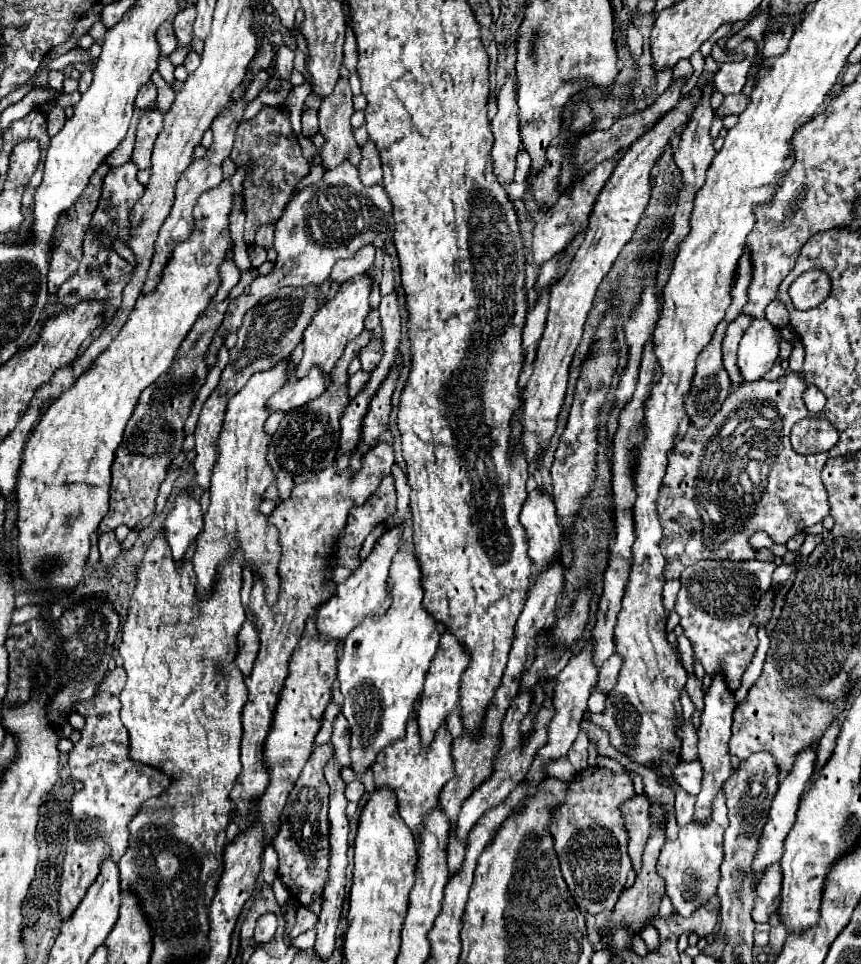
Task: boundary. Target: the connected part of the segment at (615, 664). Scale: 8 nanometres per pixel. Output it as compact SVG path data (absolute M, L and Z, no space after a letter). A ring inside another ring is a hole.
M612 655L600 669L600 675L598 675L598 691L606 693L606 691L612 691L612 687L616 685L616 679L618 679L618 673L620 673L620 655Z

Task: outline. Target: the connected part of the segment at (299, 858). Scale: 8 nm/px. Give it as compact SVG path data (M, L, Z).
M330 743L314 749L312 757L304 765L296 787L288 795L288 803L284 807L284 815L280 815L280 831L272 845L278 853L280 867L278 877L286 889L290 889L292 897L308 907L322 897L324 885L328 881L328 865L330 865L330 821L328 821L328 783L324 779L324 765L334 755L334 747Z

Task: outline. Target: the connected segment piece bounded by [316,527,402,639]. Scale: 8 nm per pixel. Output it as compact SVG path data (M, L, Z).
M402 527L388 529L378 543L374 545L372 553L360 563L360 567L344 581L338 583L336 593L326 599L316 613L316 627L322 639L346 639L346 635L366 617L366 615L382 615L382 611L388 607L388 571L392 555L398 551Z

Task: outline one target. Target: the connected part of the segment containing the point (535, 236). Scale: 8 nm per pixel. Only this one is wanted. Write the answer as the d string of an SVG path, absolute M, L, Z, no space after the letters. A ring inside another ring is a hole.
M604 161L600 163L594 171L590 171L582 183L576 185L576 189L572 191L572 195L564 195L558 199L558 203L546 211L540 219L536 219L534 223L534 231L532 231L532 255L534 255L534 263L542 265L544 261L552 259L558 251L562 251L566 247L566 243L580 231L586 229L586 223L590 213L592 212L593 205L598 197L598 193L602 191L602 187L606 185L610 173L614 169L614 161Z

